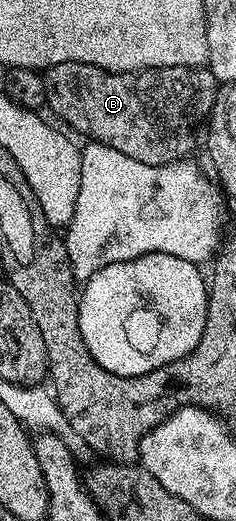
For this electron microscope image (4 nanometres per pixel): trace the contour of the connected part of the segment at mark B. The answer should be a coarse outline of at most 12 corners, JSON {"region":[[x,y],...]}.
{"region":[[64,62],[45,106],[156,166],[192,155],[213,113],[205,66],[116,74]]}

